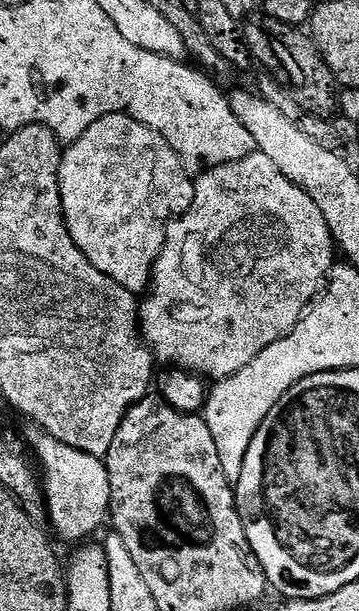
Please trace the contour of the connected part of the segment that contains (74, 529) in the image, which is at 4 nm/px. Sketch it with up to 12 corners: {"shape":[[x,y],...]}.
{"shape":[[45,431],[30,451],[46,515],[64,539],[87,540],[110,519],[99,455]]}

